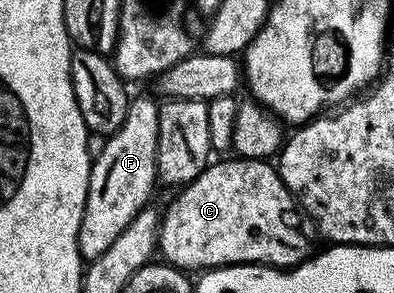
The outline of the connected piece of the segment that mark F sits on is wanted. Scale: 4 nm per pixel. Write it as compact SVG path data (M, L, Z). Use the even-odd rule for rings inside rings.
M133 97L128 104L126 120L118 133L105 141L102 152L92 159L92 171L88 181L88 195L82 212L82 224L78 228L78 252L85 263L92 262L118 236L122 228L149 205L152 189L158 186L156 177L156 153L158 152L157 99Z

